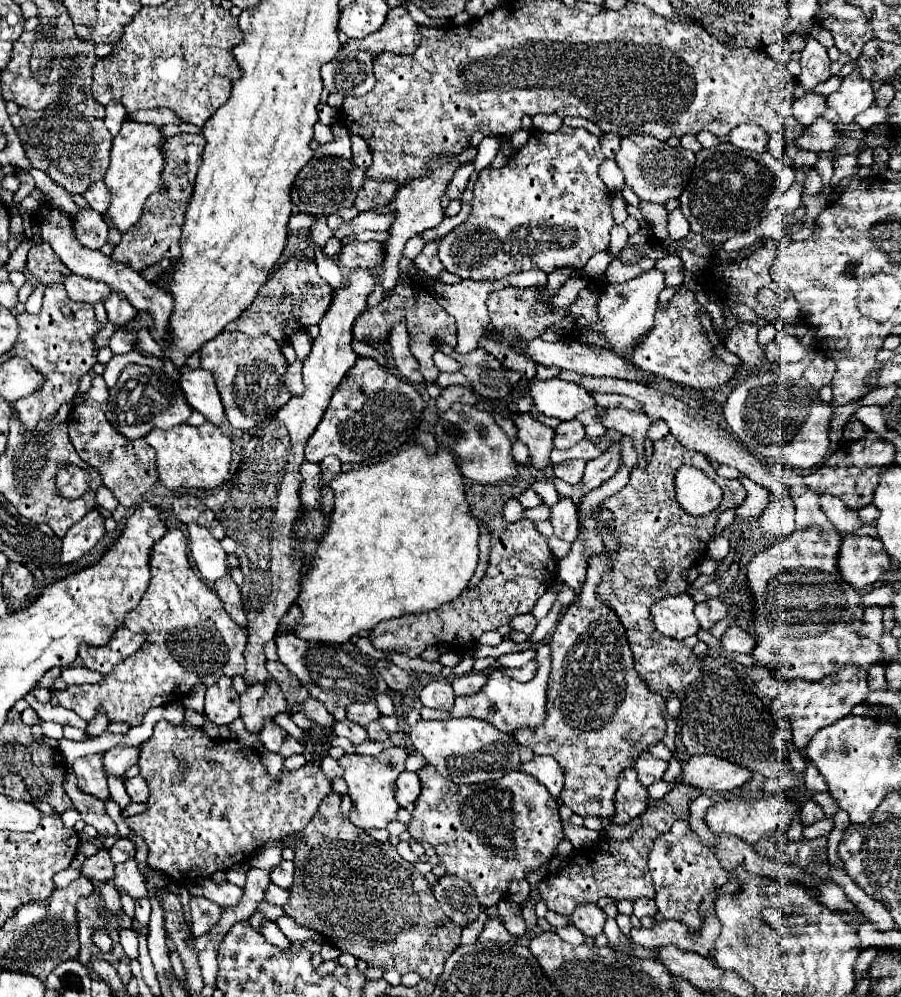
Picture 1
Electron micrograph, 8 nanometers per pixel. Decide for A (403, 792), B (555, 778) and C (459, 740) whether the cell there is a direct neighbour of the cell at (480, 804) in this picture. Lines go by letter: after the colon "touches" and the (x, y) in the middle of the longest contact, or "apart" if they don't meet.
A: touches (420, 786)
B: touches (540, 783)
C: touches (467, 783)

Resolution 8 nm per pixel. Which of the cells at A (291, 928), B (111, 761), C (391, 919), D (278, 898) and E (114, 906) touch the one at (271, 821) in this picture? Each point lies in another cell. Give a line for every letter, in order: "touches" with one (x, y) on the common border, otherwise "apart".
A: apart
B: touches (139, 753)
C: touches (311, 817)
D: apart
E: apart

